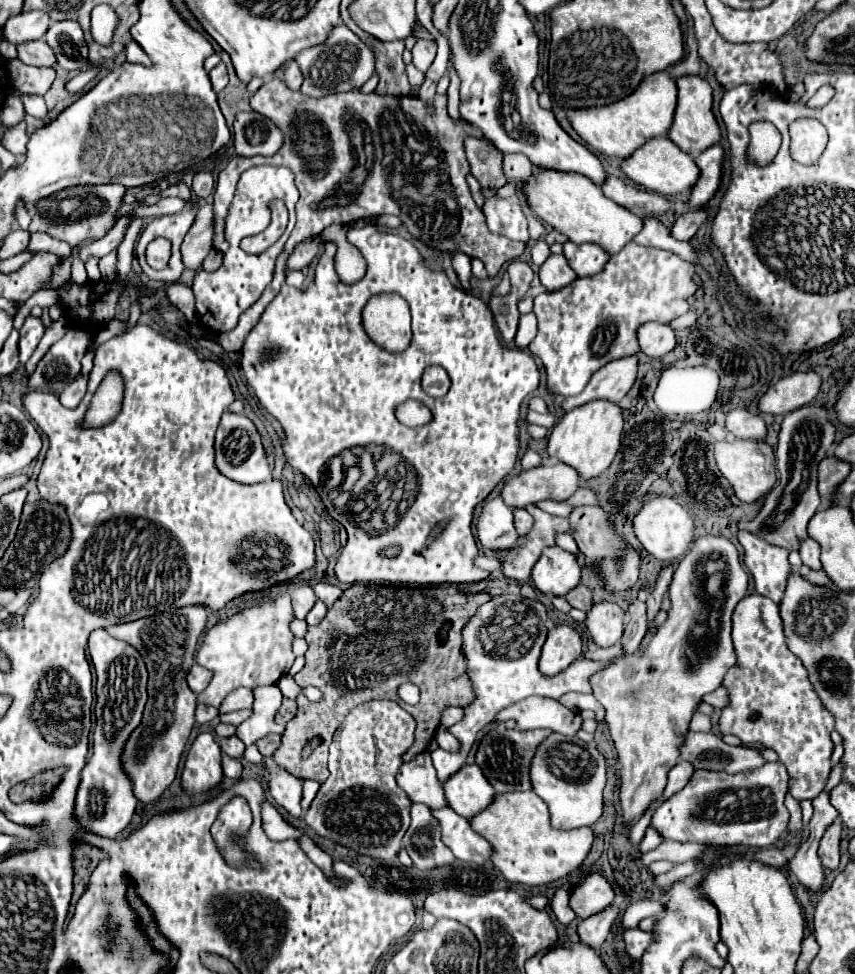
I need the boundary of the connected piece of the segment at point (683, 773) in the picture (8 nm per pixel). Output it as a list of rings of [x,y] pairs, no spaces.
[[[680,760],[670,772],[668,772],[668,784],[662,792],[662,796],[656,800],[656,804],[662,804],[662,800],[666,800],[668,796],[674,796],[680,788],[684,788],[688,784],[688,780],[692,778],[692,764],[690,762],[684,762]]]

